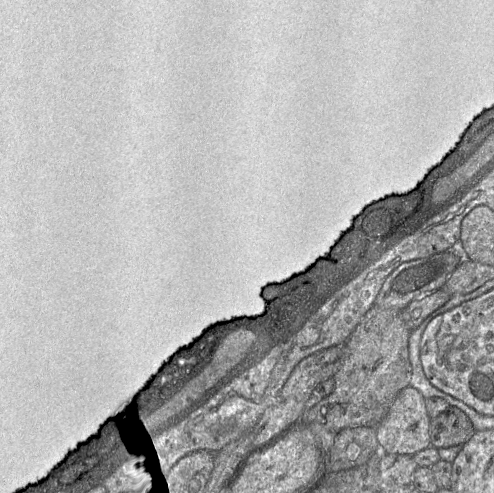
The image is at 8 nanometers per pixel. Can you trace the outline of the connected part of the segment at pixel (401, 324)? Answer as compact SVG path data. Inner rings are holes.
M373 306L343 345L341 364L332 377L335 382L333 392L328 397L312 401L297 425L309 431L310 424L320 424L337 433L348 427L376 427L398 393L409 386L410 332L400 311Z

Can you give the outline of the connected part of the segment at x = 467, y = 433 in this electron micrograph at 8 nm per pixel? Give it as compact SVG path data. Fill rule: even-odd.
M449 406L430 421L431 445L437 449L463 445L475 432L468 416L453 406Z

